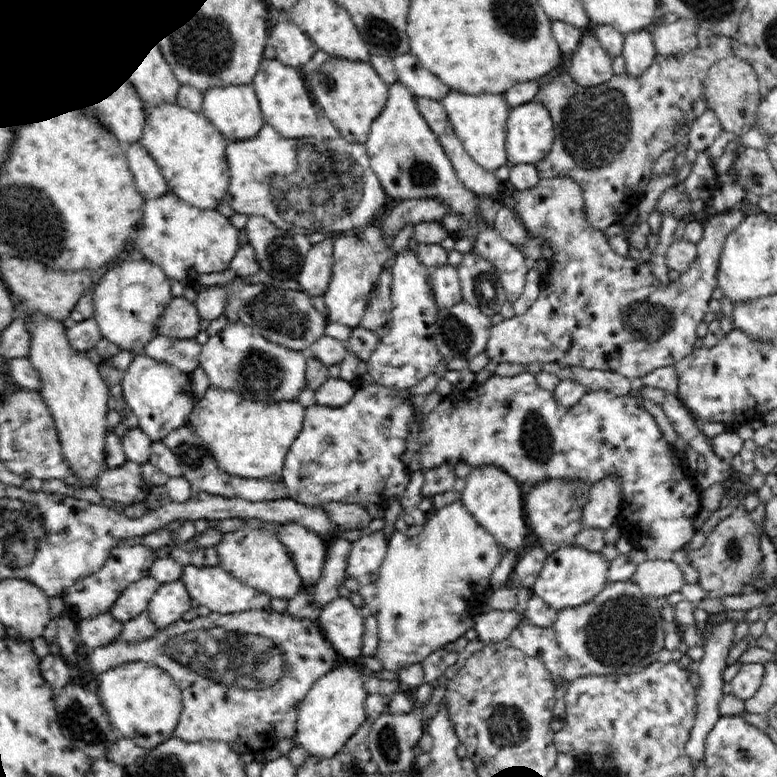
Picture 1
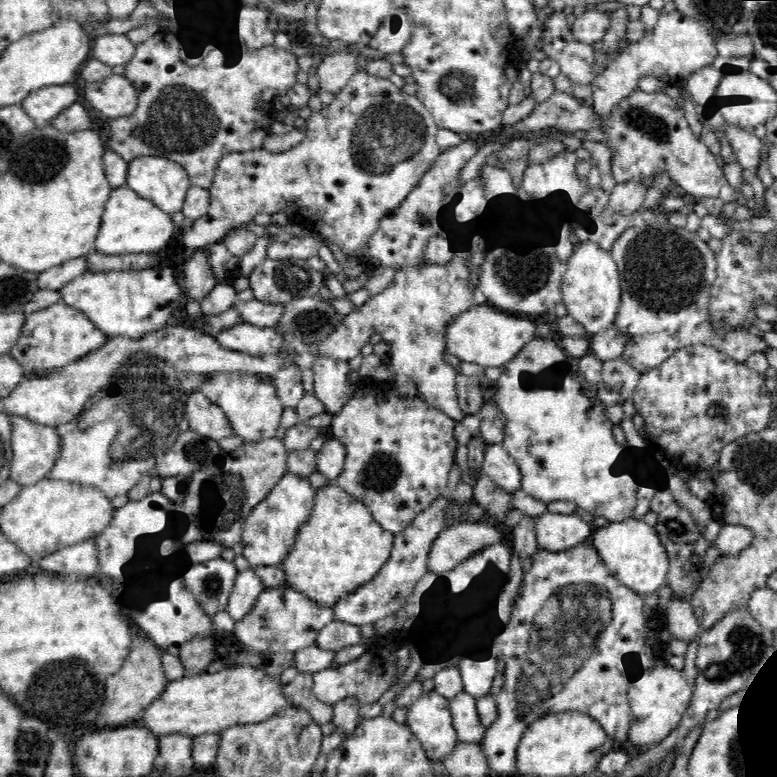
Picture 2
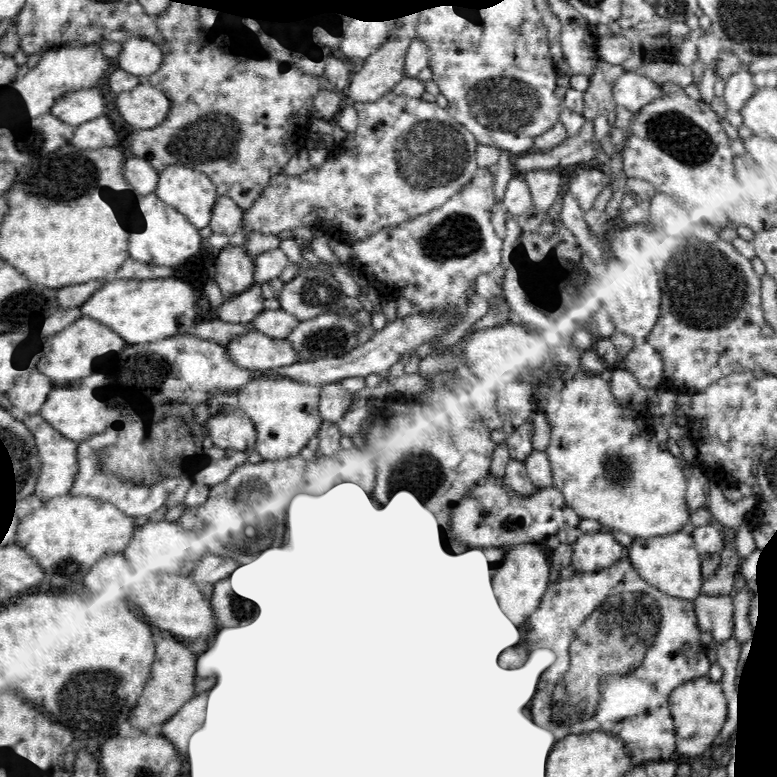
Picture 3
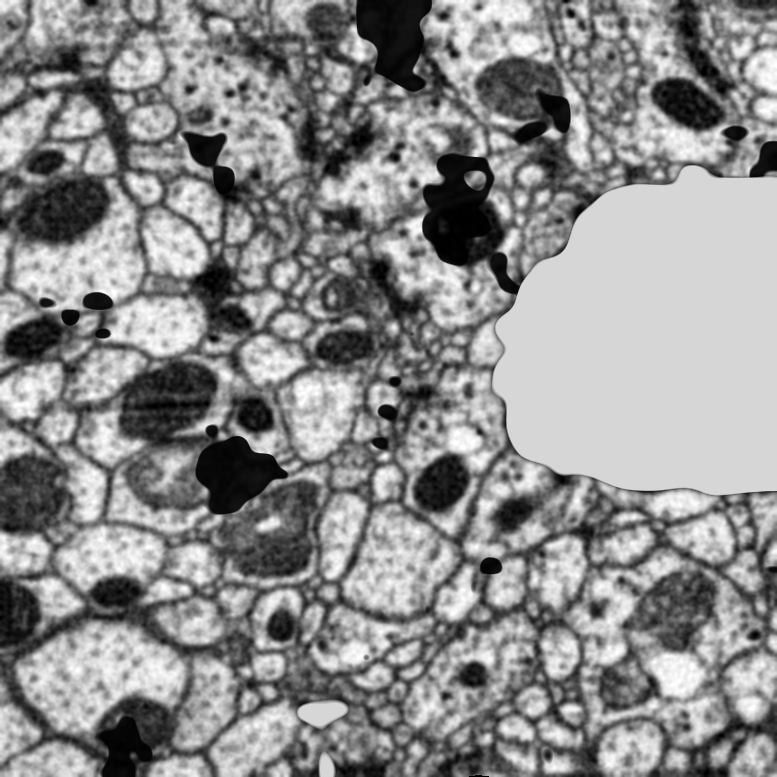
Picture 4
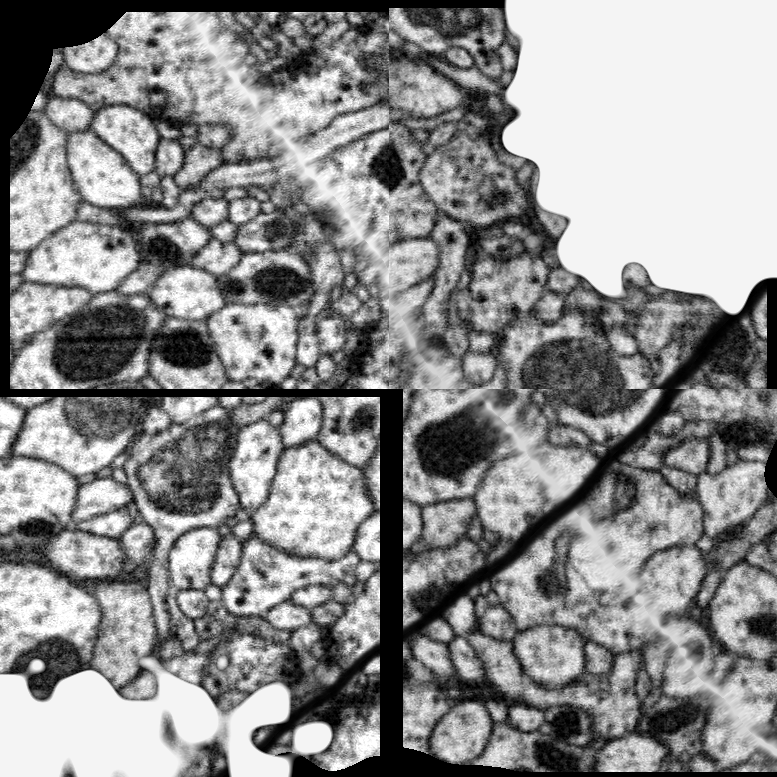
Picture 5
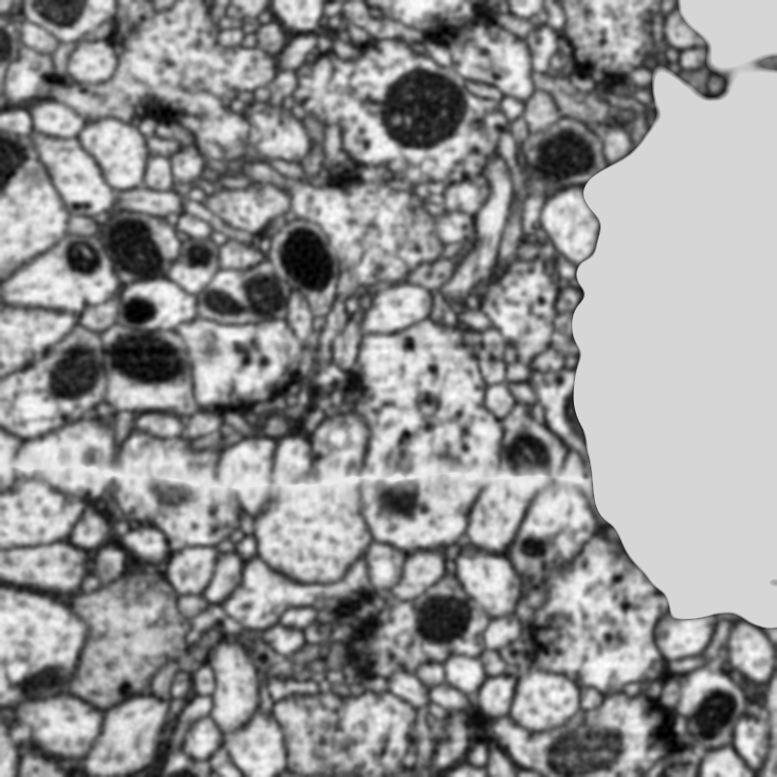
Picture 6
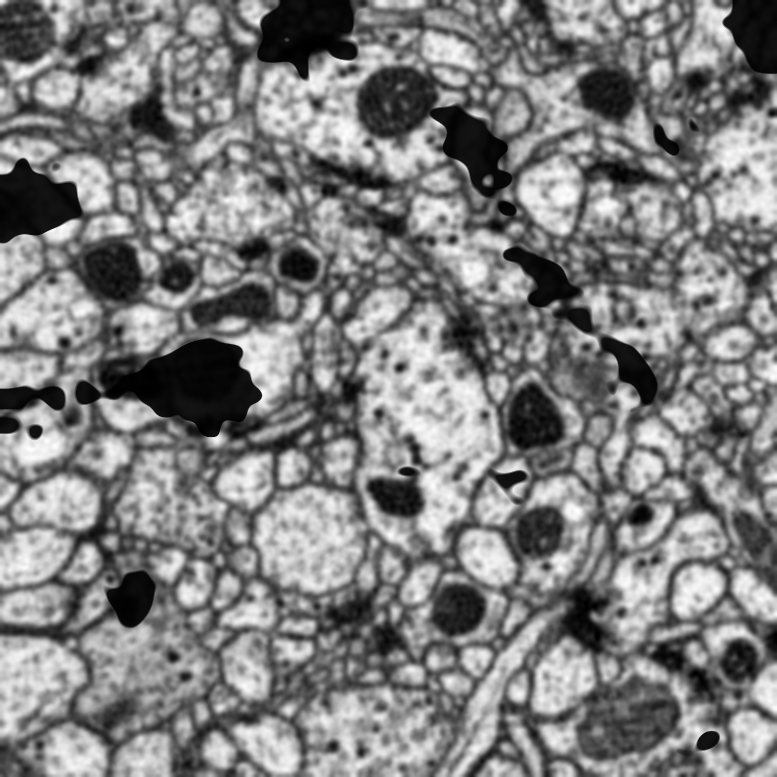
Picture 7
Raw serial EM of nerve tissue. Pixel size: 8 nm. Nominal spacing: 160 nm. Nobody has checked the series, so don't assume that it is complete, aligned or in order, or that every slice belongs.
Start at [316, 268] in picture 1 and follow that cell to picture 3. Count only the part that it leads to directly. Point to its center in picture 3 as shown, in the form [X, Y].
[229, 428]

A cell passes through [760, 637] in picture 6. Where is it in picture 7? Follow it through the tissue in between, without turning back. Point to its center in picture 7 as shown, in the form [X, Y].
[759, 600]

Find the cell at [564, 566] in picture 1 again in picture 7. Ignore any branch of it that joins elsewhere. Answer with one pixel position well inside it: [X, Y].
[551, 191]

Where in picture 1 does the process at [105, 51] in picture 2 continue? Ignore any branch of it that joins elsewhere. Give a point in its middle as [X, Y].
[638, 53]

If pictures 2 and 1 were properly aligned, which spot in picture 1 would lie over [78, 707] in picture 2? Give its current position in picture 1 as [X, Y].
[9, 228]

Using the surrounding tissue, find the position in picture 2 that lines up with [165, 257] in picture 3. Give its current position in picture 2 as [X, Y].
[127, 240]

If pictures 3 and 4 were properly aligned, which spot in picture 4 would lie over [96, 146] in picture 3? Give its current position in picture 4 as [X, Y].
[113, 171]

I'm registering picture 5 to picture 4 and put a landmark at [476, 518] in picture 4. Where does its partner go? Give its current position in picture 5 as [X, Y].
[427, 445]

